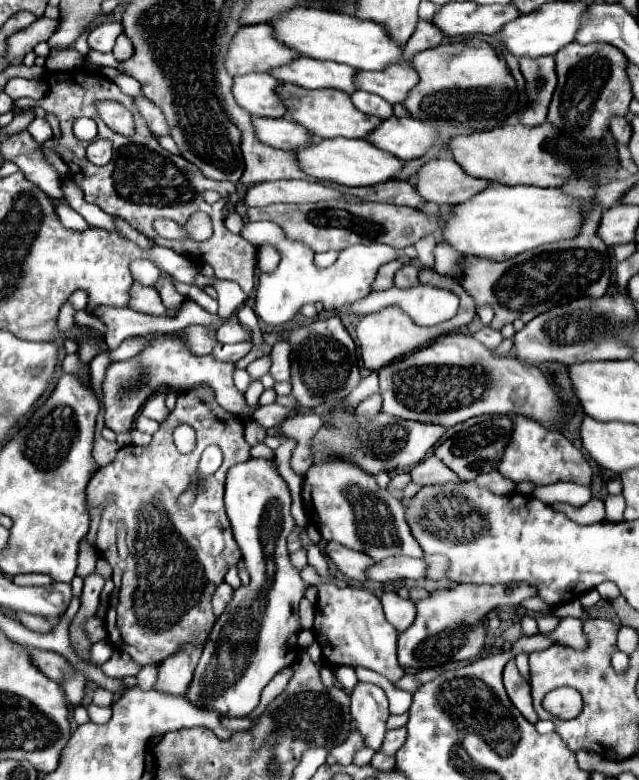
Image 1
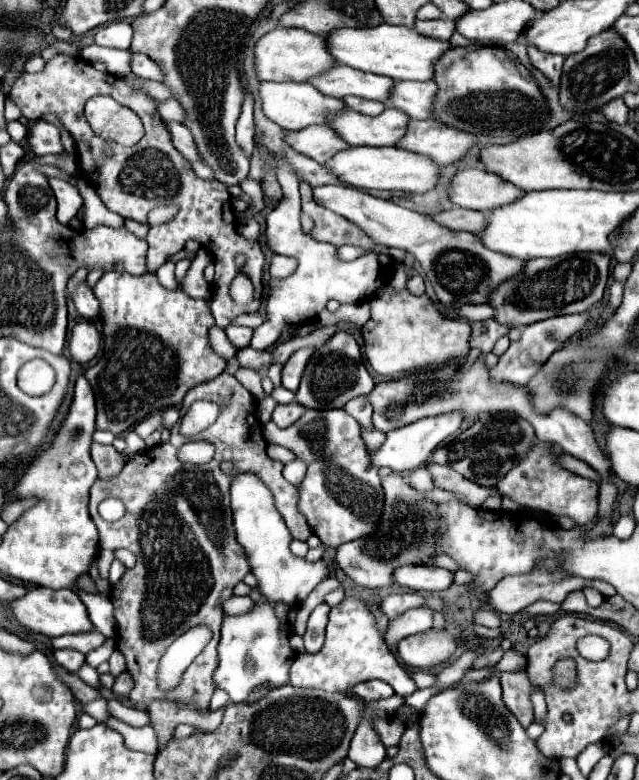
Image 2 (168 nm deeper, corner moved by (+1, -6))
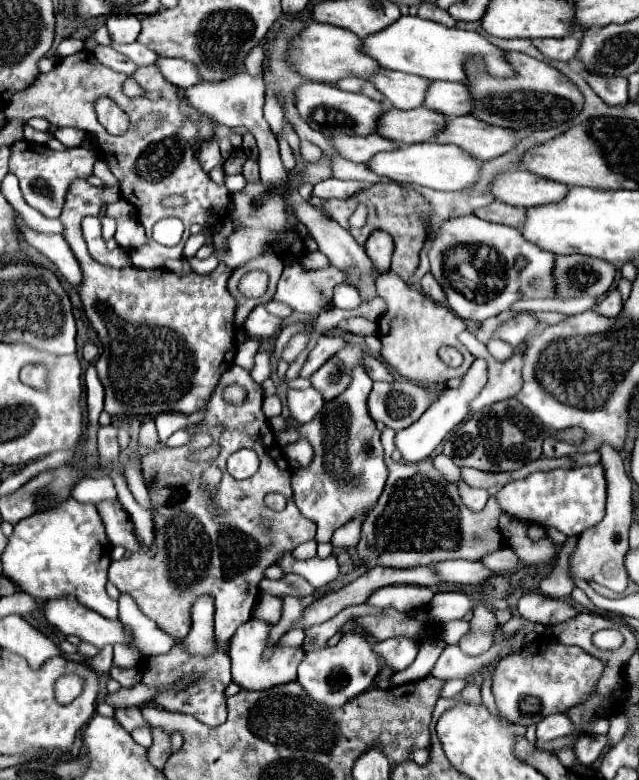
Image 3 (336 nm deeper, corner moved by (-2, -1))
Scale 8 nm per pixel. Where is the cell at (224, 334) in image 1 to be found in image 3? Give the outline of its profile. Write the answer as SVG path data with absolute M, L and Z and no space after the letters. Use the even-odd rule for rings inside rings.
M256 306L254 312L248 316L248 322L244 322L244 328L248 332L252 332L252 336L260 336L264 340L268 340L270 336L274 336L280 326L282 326L282 318L270 314L264 306Z

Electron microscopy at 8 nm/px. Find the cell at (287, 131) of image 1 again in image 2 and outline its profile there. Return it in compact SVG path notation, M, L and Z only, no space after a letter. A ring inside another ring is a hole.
M311 125L301 131L287 131L283 141L297 153L315 159L317 163L325 163L327 157L333 157L337 151L349 147L325 125Z

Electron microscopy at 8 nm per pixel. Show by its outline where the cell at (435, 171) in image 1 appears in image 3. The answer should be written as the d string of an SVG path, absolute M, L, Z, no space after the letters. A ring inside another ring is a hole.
M528 170L500 174L500 178L492 184L492 194L496 200L522 208L556 204L568 194L568 190L568 184L542 178Z

